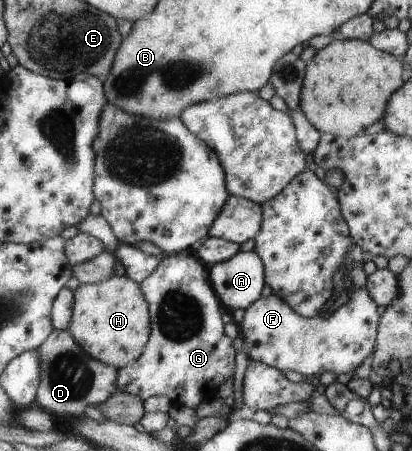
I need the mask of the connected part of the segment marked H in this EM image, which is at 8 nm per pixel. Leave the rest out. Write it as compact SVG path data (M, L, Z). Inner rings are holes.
M126 274L112 275L100 283L80 284L69 331L95 359L118 370L135 363L151 339L152 313L144 289Z

